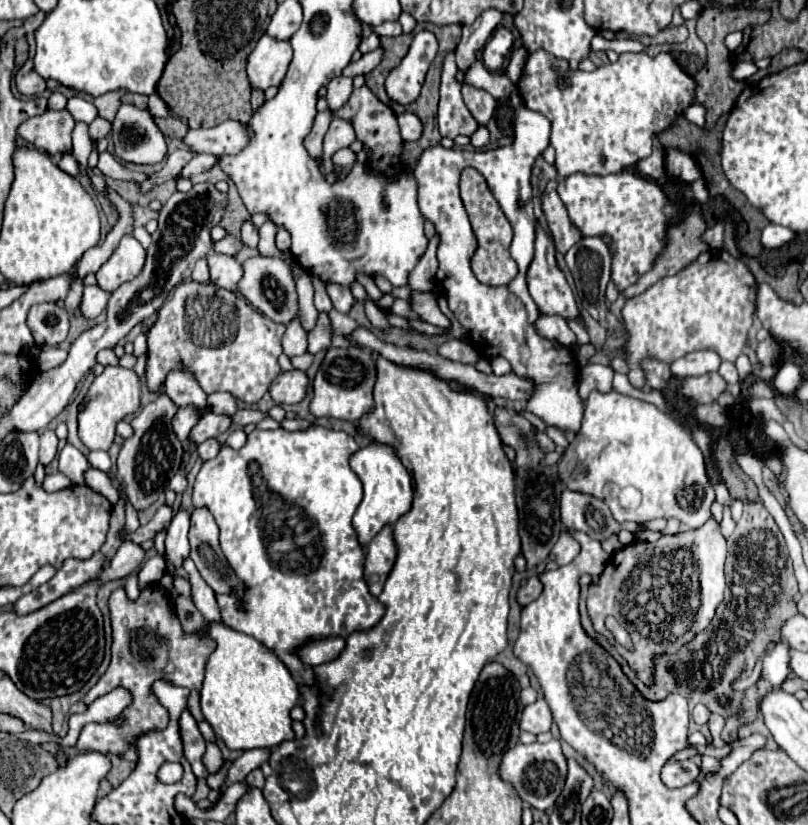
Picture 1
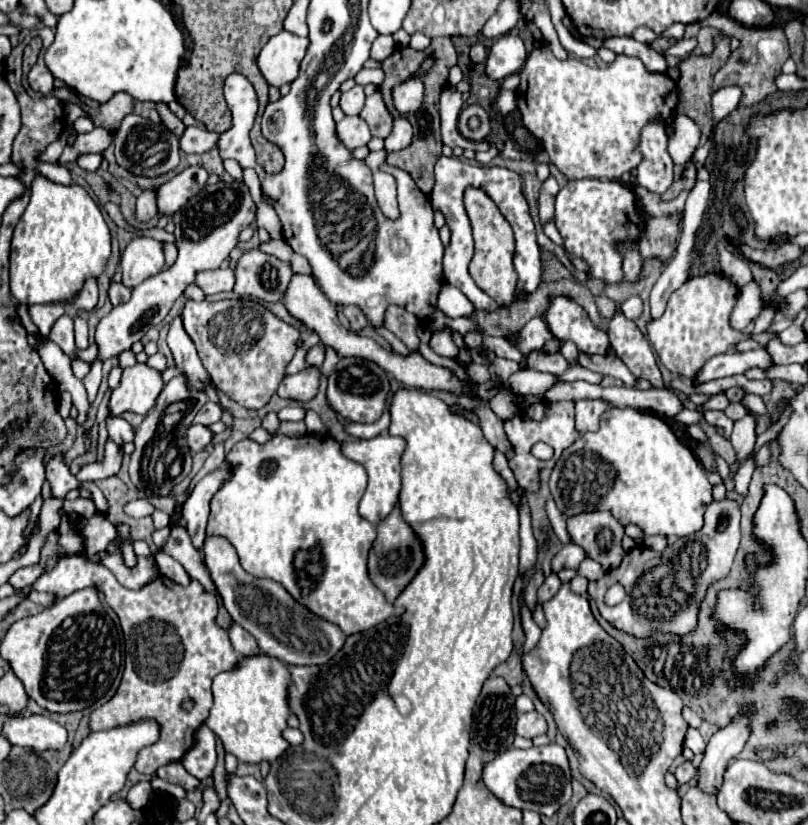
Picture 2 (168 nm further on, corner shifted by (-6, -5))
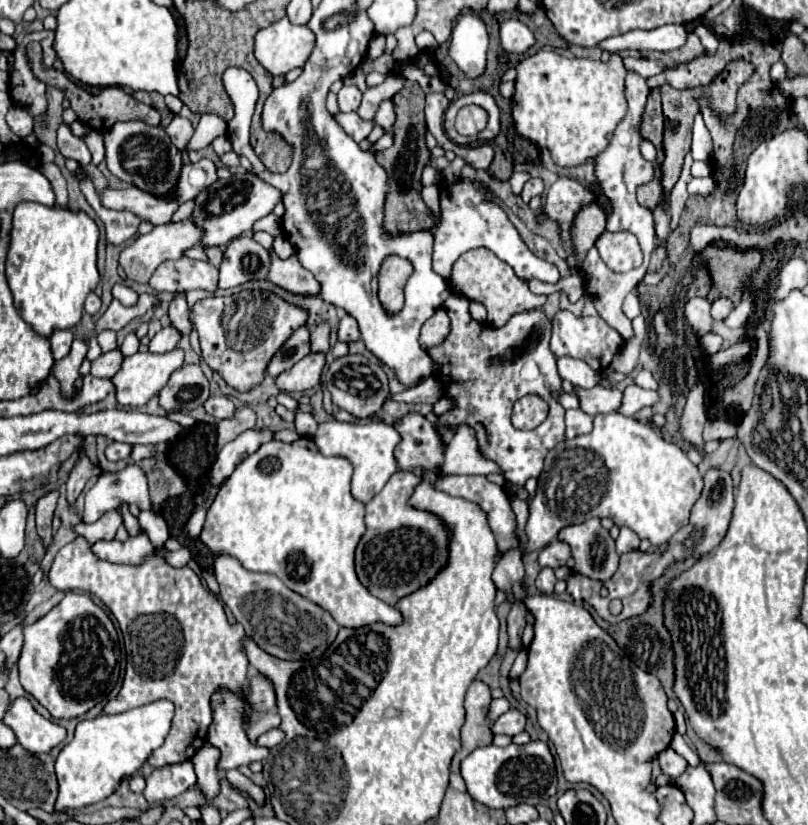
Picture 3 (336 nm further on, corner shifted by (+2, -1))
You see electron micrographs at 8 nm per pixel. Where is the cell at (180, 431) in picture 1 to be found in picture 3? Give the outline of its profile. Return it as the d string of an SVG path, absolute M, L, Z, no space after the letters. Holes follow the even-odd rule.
M208 397L204 403L204 409L208 415L214 415L216 419L226 419L226 417L232 417L234 403L228 397Z

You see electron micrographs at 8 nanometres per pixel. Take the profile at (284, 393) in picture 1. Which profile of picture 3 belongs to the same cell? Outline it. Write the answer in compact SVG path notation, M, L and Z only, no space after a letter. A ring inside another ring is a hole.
M310 353L300 363L290 367L288 371L280 373L276 377L276 387L280 391L288 391L288 393L312 389L320 383L320 375L322 375L324 365L326 365L324 353Z

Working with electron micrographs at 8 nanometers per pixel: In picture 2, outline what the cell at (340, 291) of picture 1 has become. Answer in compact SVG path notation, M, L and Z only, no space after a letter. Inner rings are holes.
M352 305L352 307L344 307L344 315L348 317L348 321L350 321L350 329L352 329L352 331L360 331L360 329L364 329L364 327L368 325L368 319L364 317L364 313L362 313L356 305Z

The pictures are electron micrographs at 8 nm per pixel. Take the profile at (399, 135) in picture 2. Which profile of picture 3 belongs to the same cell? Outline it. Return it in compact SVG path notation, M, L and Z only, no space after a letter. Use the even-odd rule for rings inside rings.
M382 101L378 113L376 113L376 125L380 125L386 133L392 133L392 127L394 127L394 121L396 121L396 115L394 115L394 107L390 101Z

